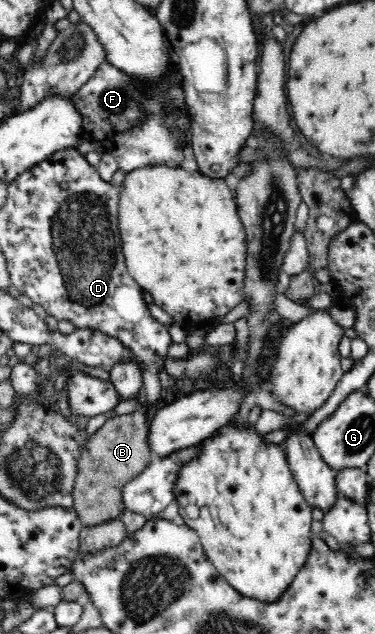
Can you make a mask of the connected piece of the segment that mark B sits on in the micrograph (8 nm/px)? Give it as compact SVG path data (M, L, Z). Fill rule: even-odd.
M134 411L128 415L108 418L101 428L88 437L81 448L77 463L77 477L73 487L73 509L84 526L116 519L125 512L122 487L128 481L135 479L154 458L146 444L148 432L145 413ZM96 489L102 489L97 499Z

